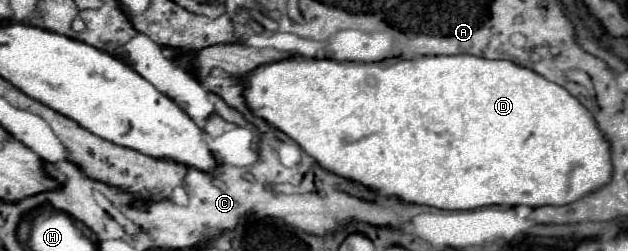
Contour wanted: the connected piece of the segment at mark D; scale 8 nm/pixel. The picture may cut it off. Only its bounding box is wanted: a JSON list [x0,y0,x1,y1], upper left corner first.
[244,55,612,211]

